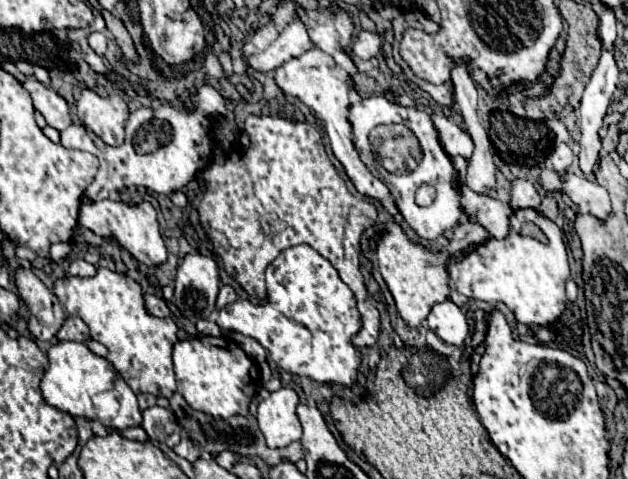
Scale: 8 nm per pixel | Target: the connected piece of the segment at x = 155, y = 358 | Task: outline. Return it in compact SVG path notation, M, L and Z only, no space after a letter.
M99 268L97 274L91 278L81 278L81 276L57 278L53 284L53 294L61 300L65 312L69 316L81 318L89 326L91 338L101 342L109 350L107 360L115 366L119 376L129 384L129 388L135 394L149 392L155 396L161 394L169 398L175 392L175 372L173 372L173 362L171 362L171 350L173 350L173 344L177 342L177 326L171 318L155 318L145 312L143 292L137 282L109 268Z

